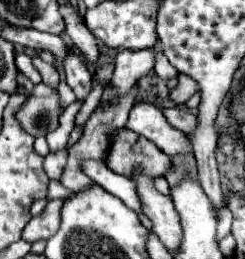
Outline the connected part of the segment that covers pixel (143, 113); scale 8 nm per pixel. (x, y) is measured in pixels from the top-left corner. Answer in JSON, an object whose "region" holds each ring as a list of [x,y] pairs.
{"region":[[[138,102],[132,106],[126,128],[154,142],[168,156],[192,152],[186,134],[174,130],[162,116],[162,110],[150,102]]]}

